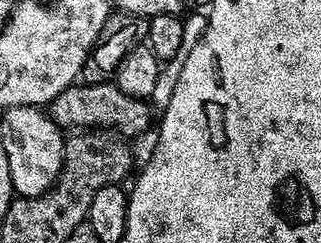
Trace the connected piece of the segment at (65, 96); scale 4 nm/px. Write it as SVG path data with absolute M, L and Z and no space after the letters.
M114 81L88 82L65 88L65 92L49 103L49 113L52 120L67 132L101 129L112 131L120 138L134 140L151 126L151 104L148 99L134 98L121 92Z

